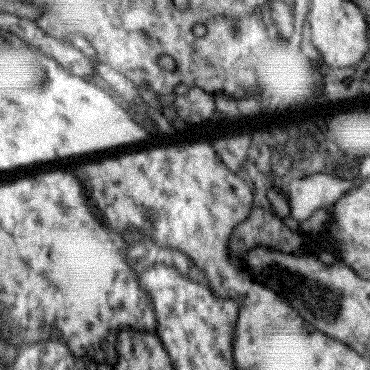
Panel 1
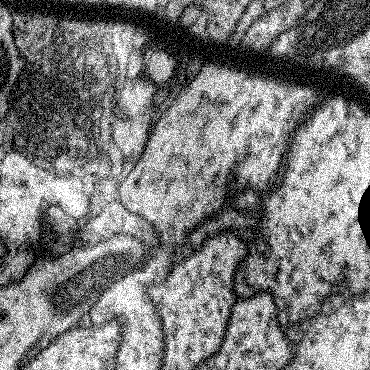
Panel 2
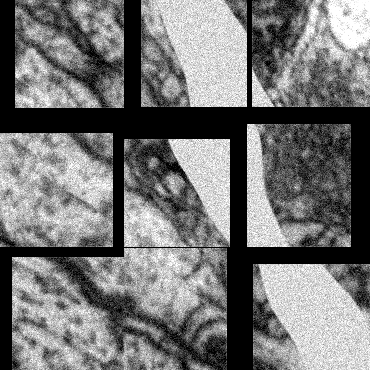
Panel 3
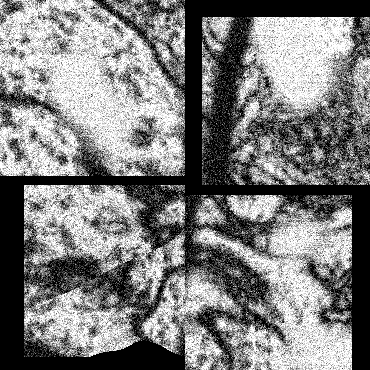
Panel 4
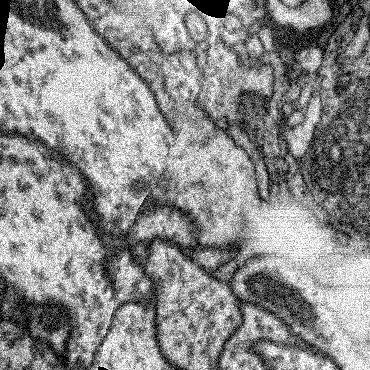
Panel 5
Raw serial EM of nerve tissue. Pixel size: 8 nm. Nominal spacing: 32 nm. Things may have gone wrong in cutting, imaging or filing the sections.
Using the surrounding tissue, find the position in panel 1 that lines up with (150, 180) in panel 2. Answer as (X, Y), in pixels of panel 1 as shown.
(220, 189)

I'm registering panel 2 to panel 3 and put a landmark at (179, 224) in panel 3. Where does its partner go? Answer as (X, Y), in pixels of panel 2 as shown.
(141, 145)

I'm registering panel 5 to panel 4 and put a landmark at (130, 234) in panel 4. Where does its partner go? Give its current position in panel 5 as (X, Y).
(94, 282)

